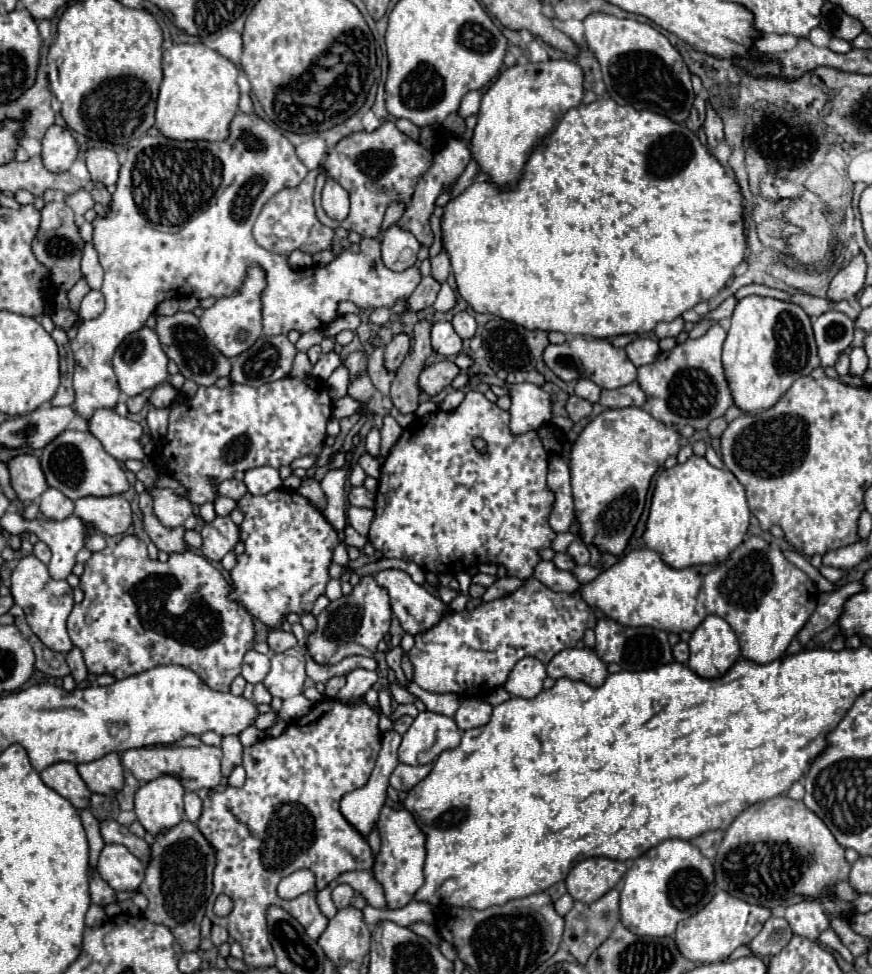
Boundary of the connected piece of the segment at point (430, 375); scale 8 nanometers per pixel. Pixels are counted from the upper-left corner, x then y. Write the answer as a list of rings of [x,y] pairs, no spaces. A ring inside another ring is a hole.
[[[443,359],[443,361],[437,361],[423,369],[423,373],[419,377],[419,387],[427,395],[437,395],[441,389],[449,387],[457,375],[459,375],[459,367],[453,361]]]

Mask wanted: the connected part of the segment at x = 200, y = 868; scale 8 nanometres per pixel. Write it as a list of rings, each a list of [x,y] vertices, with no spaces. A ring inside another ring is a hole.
[[[181,821],[173,829],[155,837],[151,845],[151,863],[147,865],[141,893],[149,899],[145,919],[165,925],[173,931],[183,951],[199,949],[199,923],[205,915],[205,903],[213,889],[215,851],[191,821]]]

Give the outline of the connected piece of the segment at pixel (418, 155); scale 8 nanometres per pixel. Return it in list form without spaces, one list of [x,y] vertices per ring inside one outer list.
[[[385,121],[373,133],[365,133],[365,131],[351,133],[351,135],[343,137],[331,149],[331,153],[327,155],[327,161],[323,165],[327,175],[331,175],[349,193],[351,213],[343,221],[335,221],[325,215],[325,211],[321,207],[321,189],[325,183],[325,175],[321,173],[317,177],[317,185],[315,185],[317,217],[323,225],[345,227],[347,231],[355,231],[361,237],[377,237],[387,205],[393,201],[403,201],[405,205],[409,205],[419,177],[429,171],[431,163],[433,163],[433,153],[427,151],[421,143],[417,143],[411,137],[407,137],[405,133],[401,133],[395,127],[395,123],[391,123],[391,121]]]

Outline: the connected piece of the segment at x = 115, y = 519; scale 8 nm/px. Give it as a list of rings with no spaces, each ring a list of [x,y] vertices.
[[[119,495],[81,497],[75,501],[75,515],[103,535],[121,535],[131,525],[131,505]]]

